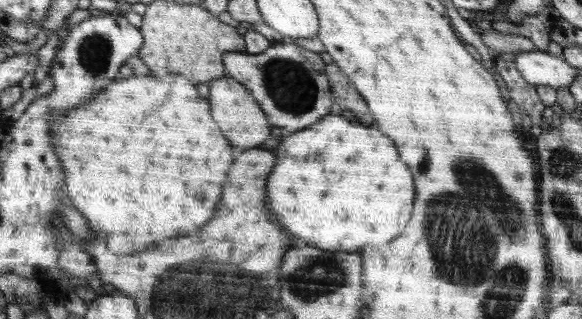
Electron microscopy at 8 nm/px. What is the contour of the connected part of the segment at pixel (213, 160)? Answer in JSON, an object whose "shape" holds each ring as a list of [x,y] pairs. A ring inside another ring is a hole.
{"shape":[[[150,75],[120,79],[118,83],[114,83],[114,87],[110,87],[110,91],[106,91],[106,95],[98,95],[98,99],[94,99],[94,103],[88,103],[86,107],[80,107],[78,111],[68,111],[62,117],[62,121],[54,125],[52,136],[56,137],[54,141],[58,143],[56,151],[62,151],[62,159],[66,159],[66,171],[70,171],[70,187],[64,185],[62,190],[66,191],[68,197],[72,199],[72,205],[88,219],[88,223],[96,231],[97,237],[100,240],[104,239],[107,247],[112,251],[122,253],[122,255],[140,253],[140,251],[144,251],[160,241],[172,239],[172,237],[192,235],[204,223],[208,223],[208,219],[212,219],[216,213],[216,207],[218,207],[218,201],[222,195],[222,183],[226,181],[226,173],[234,161],[230,141],[222,135],[222,131],[210,117],[208,101],[198,93],[196,85],[190,85],[184,77],[176,77],[176,75],[170,75],[166,79],[154,79]]]}

